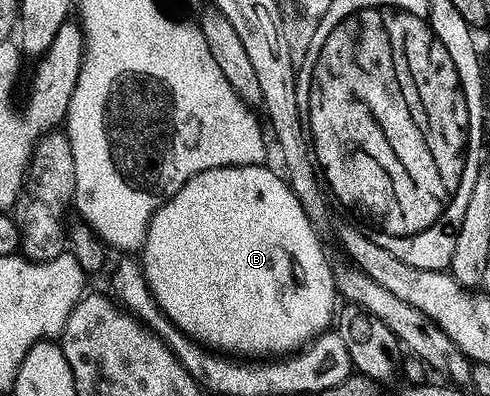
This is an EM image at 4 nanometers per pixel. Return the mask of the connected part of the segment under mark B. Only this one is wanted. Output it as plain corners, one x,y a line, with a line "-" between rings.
264,163
258,165
227,165
226,167
218,167
217,169
207,169
198,175
194,175
167,203
165,203
165,205
160,206
160,208
152,214
152,218
148,221
148,230
144,236
144,244
138,253
138,260
143,268
146,283
152,292
152,298
156,300
156,306
168,316
168,320
171,321
177,329
181,329
181,331
183,331
189,339
196,342
197,345
202,345
205,349
215,351
221,355
231,355
237,359
280,359
285,355
291,355
303,349
308,342
319,337
321,333
329,332
330,326
334,321
334,314
338,309
336,280
332,278
332,265
330,264
330,260
328,261
327,255
324,254
323,247
320,246
320,241
322,241
321,234
317,233
314,226
310,223
310,219
306,219
306,211
302,211
302,203
298,203
298,199
295,197
295,193
287,180
285,180
280,173
278,175
274,170
267,169
266,166
267,164

